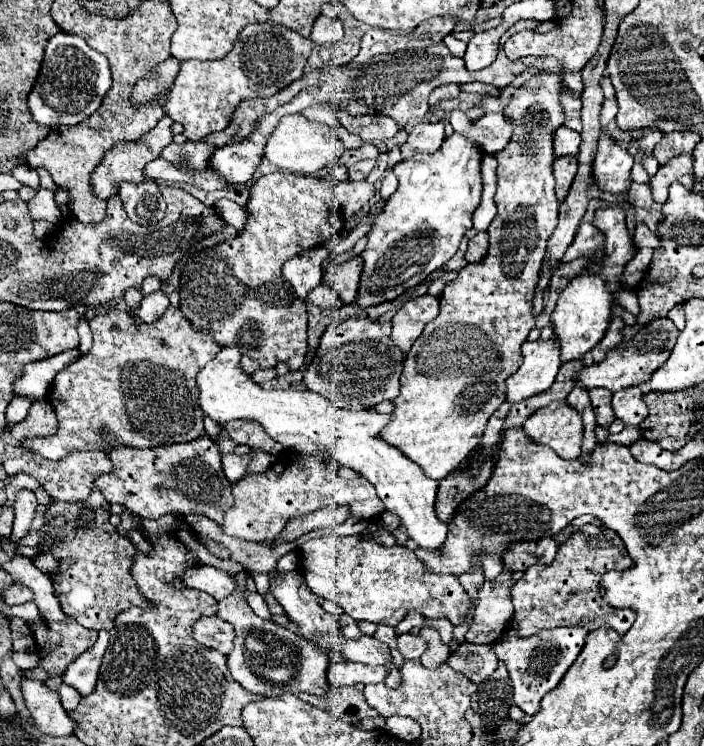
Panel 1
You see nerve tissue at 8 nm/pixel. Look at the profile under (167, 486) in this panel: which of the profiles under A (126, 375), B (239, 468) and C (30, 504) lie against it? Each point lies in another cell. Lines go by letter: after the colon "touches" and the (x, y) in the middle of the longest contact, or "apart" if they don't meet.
A: touches (159, 445)
B: touches (223, 471)
C: apart

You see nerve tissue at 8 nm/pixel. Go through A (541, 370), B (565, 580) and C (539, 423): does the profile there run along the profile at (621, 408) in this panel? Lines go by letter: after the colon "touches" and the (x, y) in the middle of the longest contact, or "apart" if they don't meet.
A: apart
B: apart
C: apart

